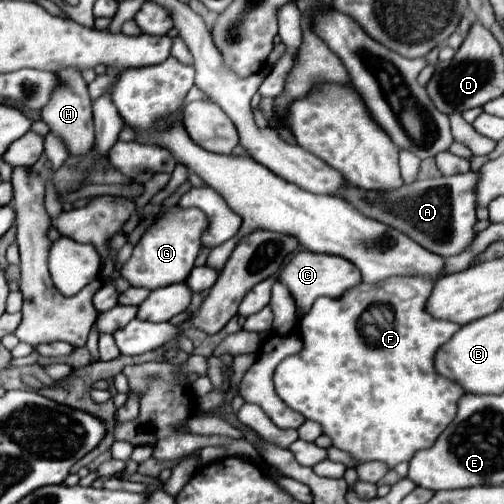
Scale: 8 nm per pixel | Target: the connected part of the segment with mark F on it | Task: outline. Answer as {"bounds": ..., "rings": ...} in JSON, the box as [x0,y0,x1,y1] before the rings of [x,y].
{"bounds":[274,277,464,469],"rings":[[[394,277],[394,279],[388,279],[388,281],[382,281],[378,285],[366,285],[366,283],[360,283],[352,289],[348,289],[342,297],[338,299],[330,299],[330,297],[320,297],[314,301],[312,309],[300,319],[300,333],[302,333],[302,341],[304,341],[304,347],[300,353],[296,355],[290,355],[286,357],[278,367],[276,367],[276,373],[274,373],[274,387],[276,387],[276,393],[278,397],[288,405],[292,407],[294,411],[302,413],[306,419],[310,421],[316,421],[322,425],[322,431],[324,435],[328,435],[332,439],[332,445],[338,447],[340,451],[346,451],[352,459],[354,459],[354,467],[362,465],[362,463],[368,463],[368,461],[380,461],[380,463],[386,463],[390,469],[394,469],[398,463],[402,461],[410,461],[410,457],[418,451],[418,449],[426,449],[430,447],[438,435],[446,429],[448,423],[452,423],[452,419],[456,417],[456,403],[458,399],[464,395],[464,389],[454,383],[454,381],[448,381],[444,377],[440,377],[436,371],[434,371],[434,353],[440,345],[444,345],[458,329],[460,325],[452,323],[452,321],[438,321],[436,317],[428,315],[426,311],[426,301],[428,301],[428,295],[432,293],[432,279],[426,279],[426,277]]]}

